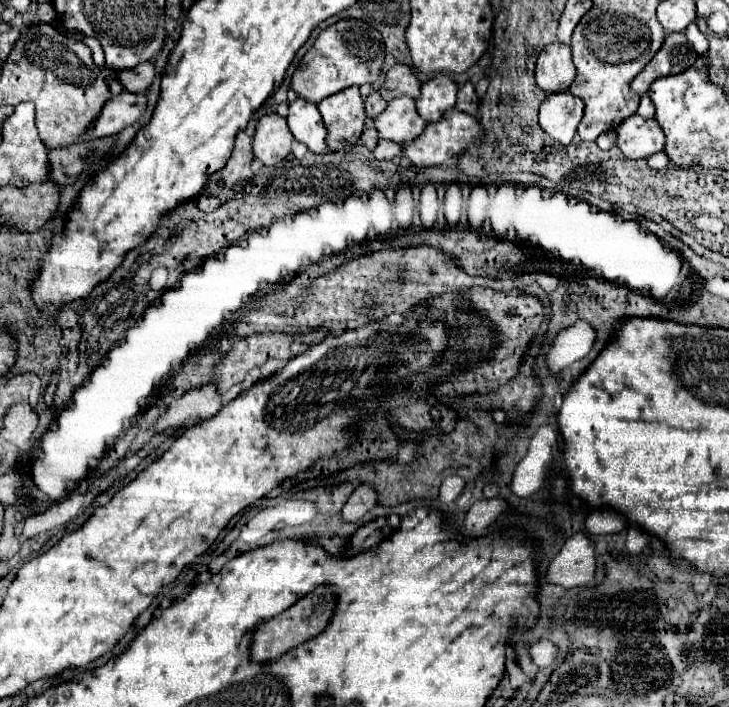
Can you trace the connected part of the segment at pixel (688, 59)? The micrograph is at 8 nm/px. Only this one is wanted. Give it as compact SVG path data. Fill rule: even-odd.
M671 33L665 37L659 53L649 61L649 65L631 81L631 89L645 95L649 85L667 75L683 73L697 61L697 51L689 45L685 33Z

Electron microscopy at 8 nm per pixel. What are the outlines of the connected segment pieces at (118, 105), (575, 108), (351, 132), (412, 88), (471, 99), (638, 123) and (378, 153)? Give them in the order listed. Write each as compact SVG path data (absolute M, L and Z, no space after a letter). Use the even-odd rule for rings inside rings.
M119 93L103 105L103 113L95 117L95 125L87 129L83 139L99 139L99 137L109 137L119 131L123 131L127 125L135 123L145 109L145 95L135 95L135 93Z
M571 93L549 95L539 109L539 125L555 141L569 145L583 117L583 101Z
M359 87L343 89L343 93L323 99L317 107L327 127L327 145L331 151L357 145L365 127L365 107Z
M397 63L385 73L385 83L379 89L379 93L385 101L391 101L391 99L401 97L401 95L409 95L409 97L417 99L419 97L419 87L421 87L421 83L413 75L411 67L403 65L403 63Z
M465 83L463 87L459 87L455 109L463 111L463 113L469 113L469 115L475 115L475 111L479 109L479 97L477 97L471 83Z
M633 115L617 129L617 147L629 159L643 159L657 151L663 151L665 135L659 129L655 119L643 119L641 115Z
M379 141L377 147L373 149L373 155L379 161L389 161L389 159L401 155L401 145L395 141Z

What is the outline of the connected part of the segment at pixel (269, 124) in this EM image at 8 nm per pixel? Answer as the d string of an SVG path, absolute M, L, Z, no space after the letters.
M267 113L257 121L253 135L253 153L255 157L271 167L285 159L291 151L293 135L287 129L287 121L277 113Z

